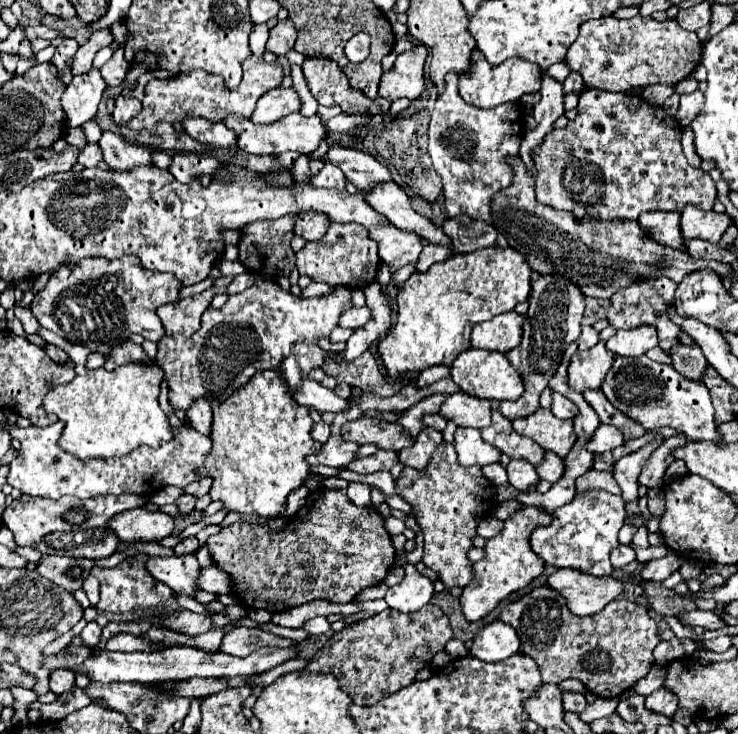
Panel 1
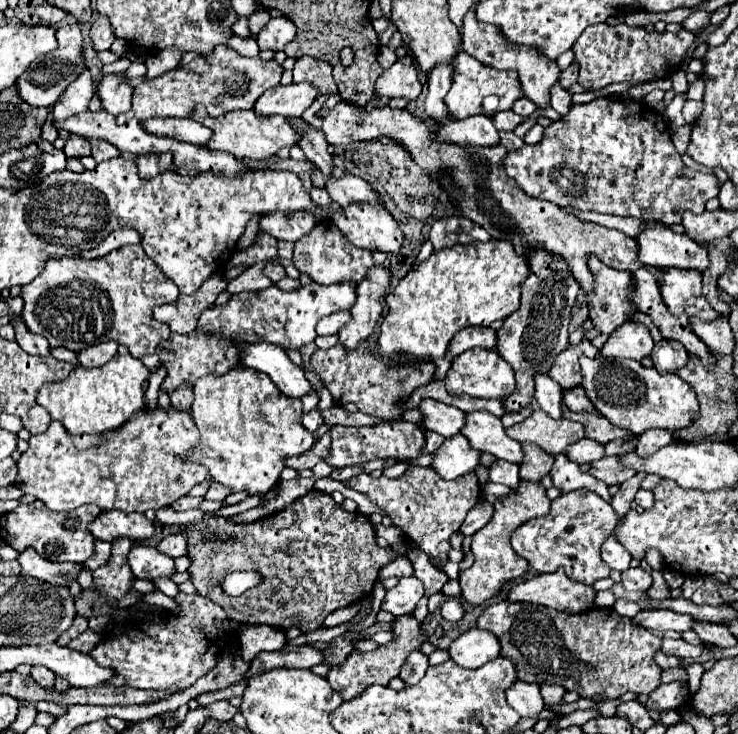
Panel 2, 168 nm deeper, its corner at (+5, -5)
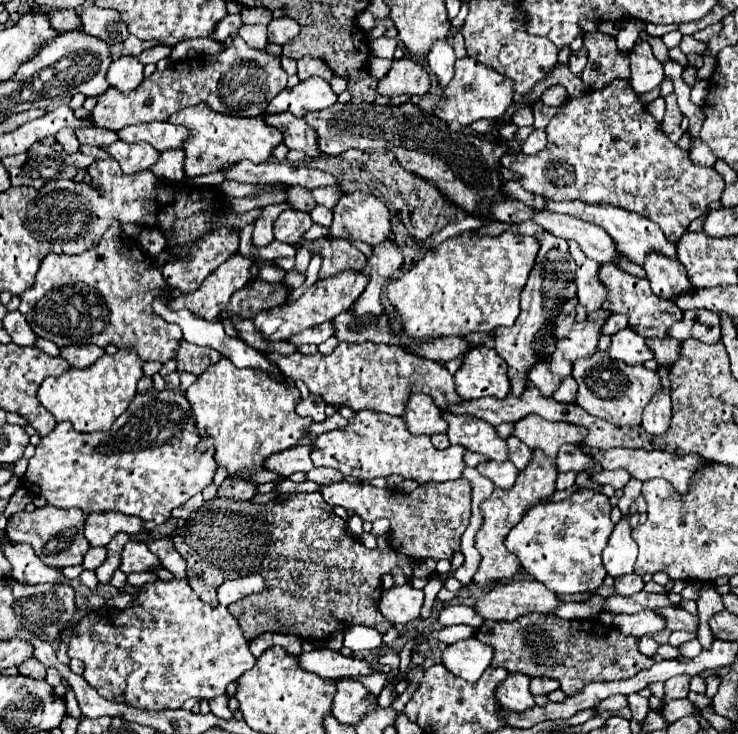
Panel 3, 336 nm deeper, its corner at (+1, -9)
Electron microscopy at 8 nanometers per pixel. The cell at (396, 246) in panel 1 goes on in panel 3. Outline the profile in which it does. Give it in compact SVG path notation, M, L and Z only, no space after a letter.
M345 193L333 209L329 233L377 247L391 235L391 213L385 203L371 193Z

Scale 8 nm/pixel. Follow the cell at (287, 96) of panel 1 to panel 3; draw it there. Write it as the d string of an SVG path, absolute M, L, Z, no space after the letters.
M323 79L299 81L295 87L283 89L269 105L267 113L293 113L295 117L305 117L311 111L321 111L331 107L337 95L331 91L329 83Z

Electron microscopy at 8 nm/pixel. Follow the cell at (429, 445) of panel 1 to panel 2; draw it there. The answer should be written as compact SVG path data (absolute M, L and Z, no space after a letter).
M425 431L425 447L423 447L423 453L433 453L439 449L439 445L445 441L445 437L437 435L435 431Z

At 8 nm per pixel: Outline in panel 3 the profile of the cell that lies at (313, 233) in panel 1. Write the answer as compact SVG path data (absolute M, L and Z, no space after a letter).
M287 209L275 221L275 229L273 229L275 239L289 243L289 245L297 245L311 225L313 225L313 221L311 221L309 213Z

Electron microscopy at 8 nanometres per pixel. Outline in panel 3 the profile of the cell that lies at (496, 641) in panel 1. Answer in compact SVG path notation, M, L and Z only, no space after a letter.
M475 637L457 641L443 651L443 665L465 681L477 681L481 673L491 665L491 659L493 647L481 643Z

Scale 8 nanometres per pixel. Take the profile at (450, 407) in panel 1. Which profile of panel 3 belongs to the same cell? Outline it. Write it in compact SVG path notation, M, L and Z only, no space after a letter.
M413 395L413 399L409 399L407 403L403 419L407 421L407 427L413 435L433 435L449 431L441 409L433 403L429 395Z

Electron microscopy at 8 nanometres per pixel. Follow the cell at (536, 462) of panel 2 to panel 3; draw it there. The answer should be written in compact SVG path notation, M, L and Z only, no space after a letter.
M509 437L507 439L507 445L509 445L509 461L513 461L513 465L523 471L531 459L533 459L533 449L529 449L525 443L521 443L517 437Z

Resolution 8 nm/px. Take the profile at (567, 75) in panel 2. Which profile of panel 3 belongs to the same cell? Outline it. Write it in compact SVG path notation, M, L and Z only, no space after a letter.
M581 49L579 53L573 53L571 59L569 59L569 69L571 69L571 73L579 77L581 71L583 71L583 67L585 67L585 63L587 63L587 53L585 53L585 49Z

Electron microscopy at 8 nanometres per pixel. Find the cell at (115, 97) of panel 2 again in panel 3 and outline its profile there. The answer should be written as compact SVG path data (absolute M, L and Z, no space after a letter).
M123 57L109 65L109 71L107 71L109 87L121 93L129 93L137 89L141 81L143 81L143 65L135 57Z

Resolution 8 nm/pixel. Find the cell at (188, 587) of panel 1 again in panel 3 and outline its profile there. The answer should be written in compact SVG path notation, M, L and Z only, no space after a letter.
M129 541L123 549L121 555L121 571L123 573L143 573L143 571L153 571L161 567L161 561L157 559L157 555L153 555L145 543L137 543L137 541Z

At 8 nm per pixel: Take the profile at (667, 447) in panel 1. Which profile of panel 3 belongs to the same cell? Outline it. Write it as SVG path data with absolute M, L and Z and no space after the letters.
M623 515L615 525L609 543L603 551L603 565L611 577L621 577L633 573L633 565L637 561L637 543L631 537L629 515Z

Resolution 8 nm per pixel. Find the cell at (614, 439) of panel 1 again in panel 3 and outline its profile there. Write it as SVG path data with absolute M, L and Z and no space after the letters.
M565 445L561 447L559 455L557 455L557 469L559 471L583 471L583 469L591 469L595 465L593 457L583 453L579 445Z

